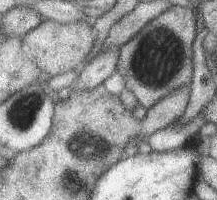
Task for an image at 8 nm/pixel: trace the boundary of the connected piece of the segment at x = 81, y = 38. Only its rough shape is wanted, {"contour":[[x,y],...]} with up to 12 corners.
{"contour":[[46,20],[26,37],[46,77],[89,59],[98,39],[89,23]]}

